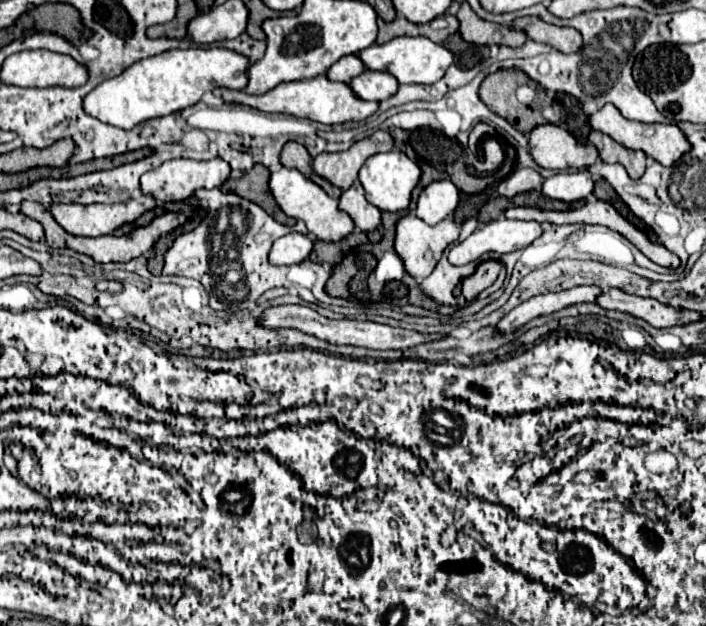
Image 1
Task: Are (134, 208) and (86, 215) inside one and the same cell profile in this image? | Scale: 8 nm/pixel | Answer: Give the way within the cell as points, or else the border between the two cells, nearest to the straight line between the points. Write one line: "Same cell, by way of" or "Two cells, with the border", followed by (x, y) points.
Same cell, by way of (132, 210)

